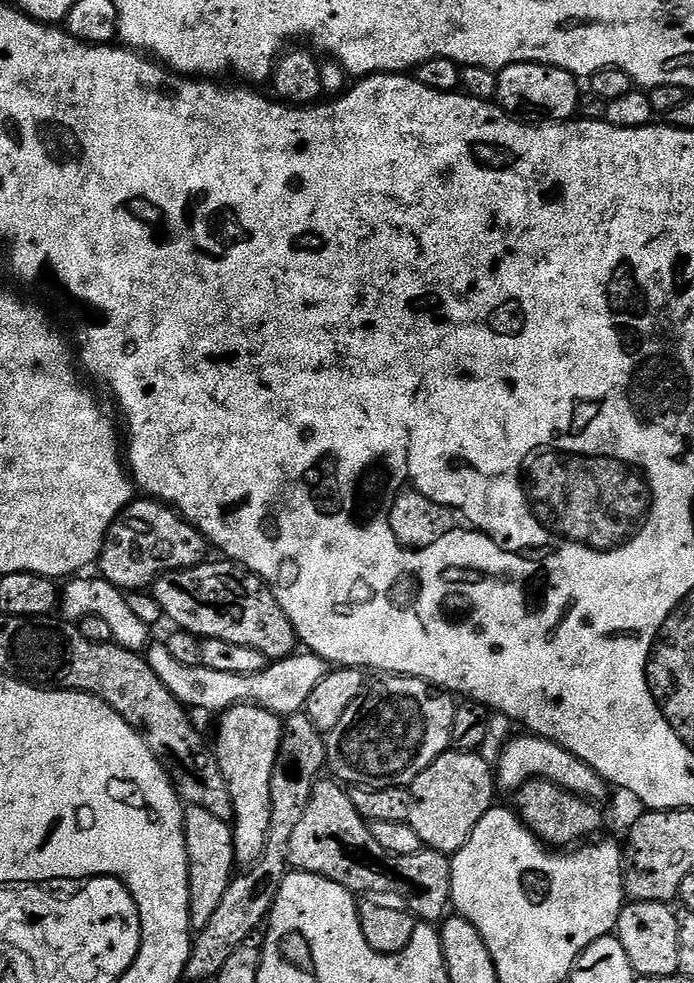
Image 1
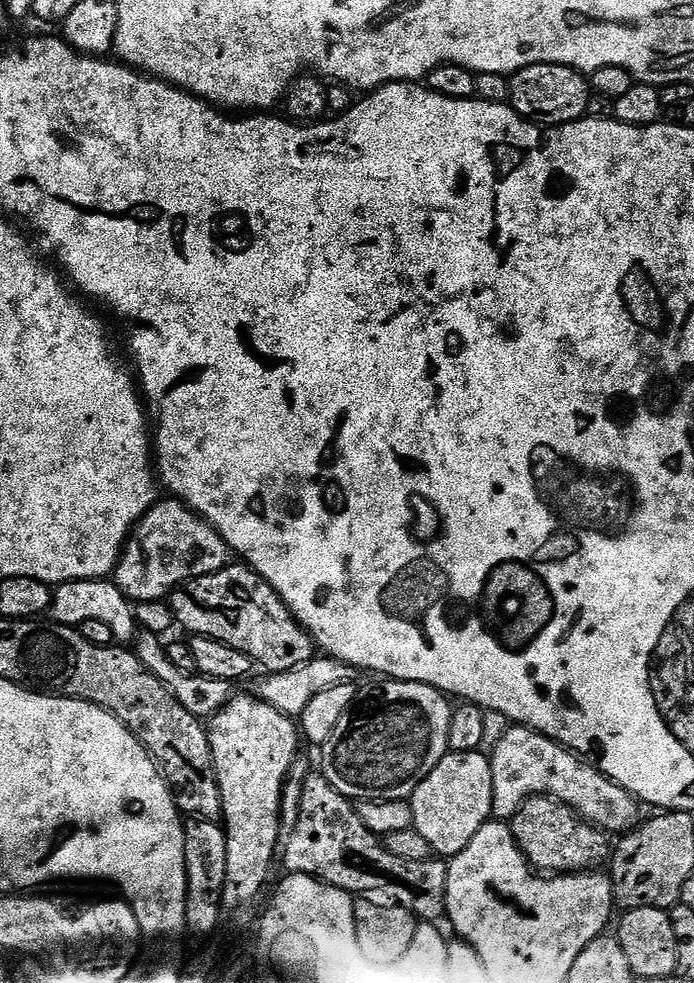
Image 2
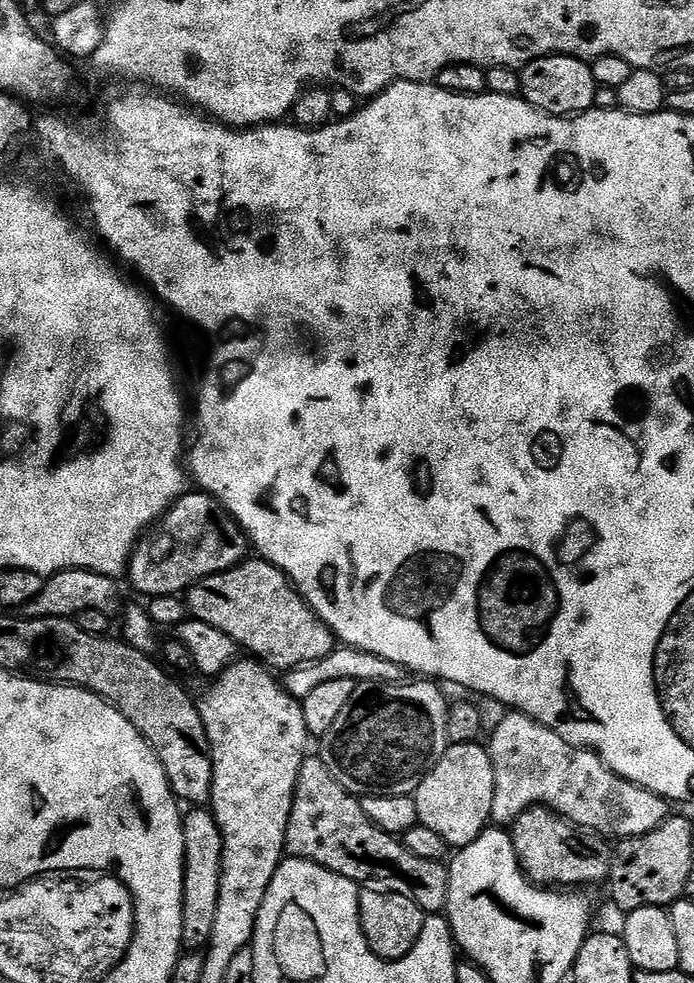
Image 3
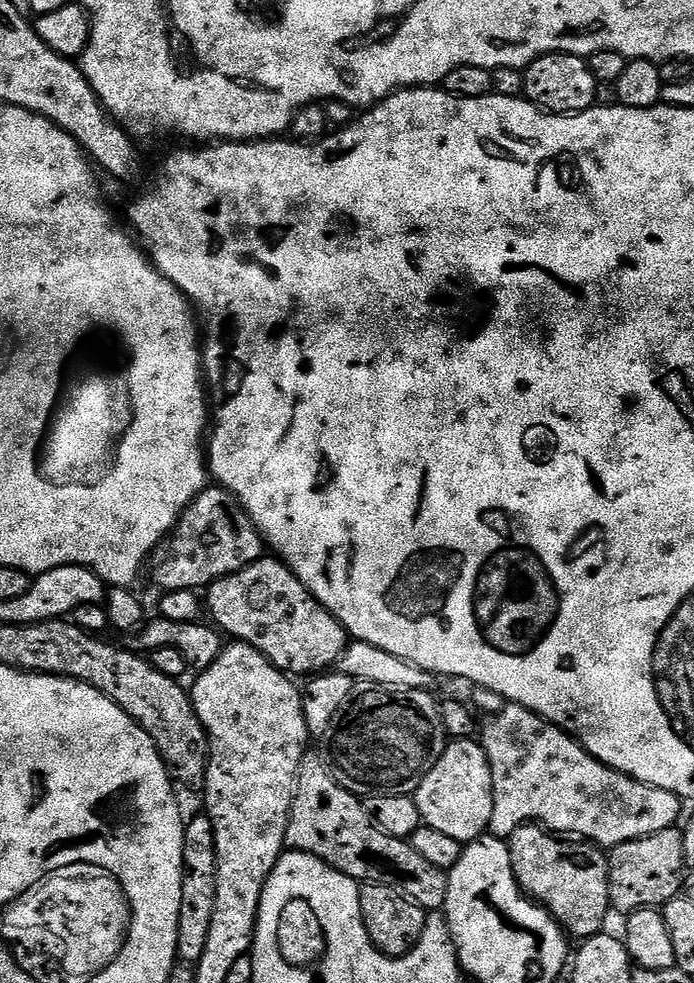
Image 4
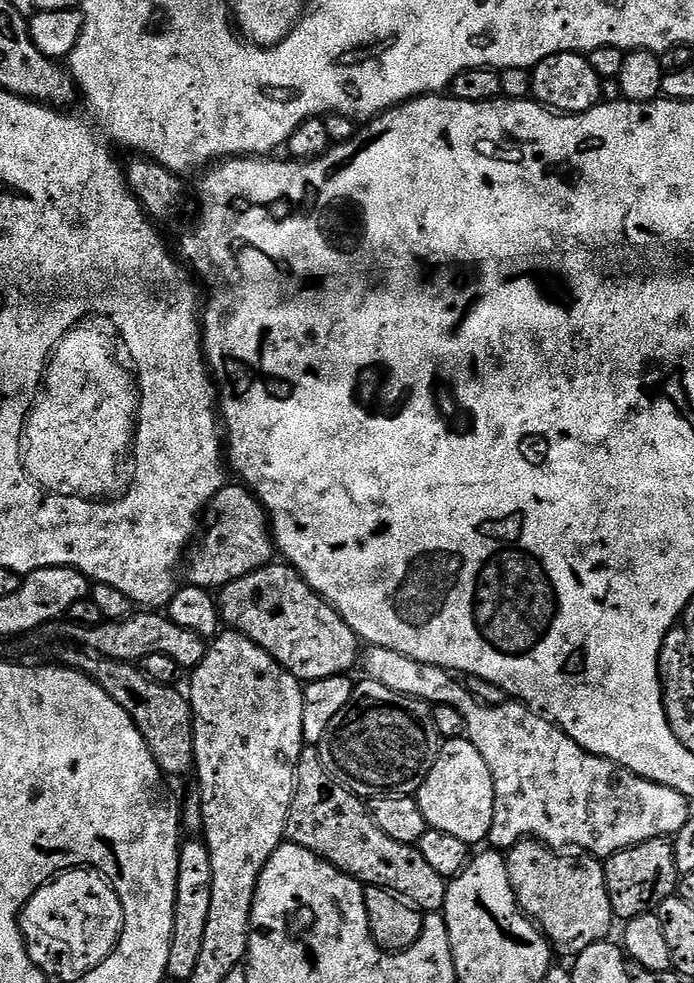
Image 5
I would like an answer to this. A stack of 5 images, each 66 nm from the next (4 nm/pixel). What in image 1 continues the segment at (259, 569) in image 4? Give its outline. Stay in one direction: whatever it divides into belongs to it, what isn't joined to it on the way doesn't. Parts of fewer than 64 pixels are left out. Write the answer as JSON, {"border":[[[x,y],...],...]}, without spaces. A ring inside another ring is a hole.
{"border":[[[227,558],[217,561],[217,564],[205,562],[197,568],[168,572],[157,578],[151,585],[150,595],[162,606],[165,617],[169,621],[172,619],[179,631],[204,640],[250,646],[250,650],[258,650],[272,662],[293,655],[298,648],[296,630],[264,579]]]}

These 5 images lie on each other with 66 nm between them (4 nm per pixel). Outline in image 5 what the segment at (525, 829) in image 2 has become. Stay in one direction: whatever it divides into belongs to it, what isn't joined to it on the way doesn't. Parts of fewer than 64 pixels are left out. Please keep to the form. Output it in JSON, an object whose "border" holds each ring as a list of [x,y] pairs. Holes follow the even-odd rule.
{"border":[[[529,838],[507,849],[506,859],[510,886],[524,915],[543,932],[559,955],[561,952],[574,958],[586,946],[609,939],[614,917],[603,863],[591,854],[564,855],[568,854]]]}

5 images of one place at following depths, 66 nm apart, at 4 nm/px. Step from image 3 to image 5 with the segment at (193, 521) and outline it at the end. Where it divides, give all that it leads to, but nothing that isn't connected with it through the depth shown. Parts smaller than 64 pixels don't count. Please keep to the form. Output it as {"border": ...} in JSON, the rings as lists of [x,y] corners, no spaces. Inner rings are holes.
{"border":[[[225,483],[224,488],[218,490],[218,494],[214,494],[214,498],[202,513],[202,531],[182,560],[182,576],[184,572],[188,584],[209,590],[219,590],[225,588],[230,582],[238,582],[238,578],[246,578],[246,574],[254,574],[254,570],[265,568],[266,565],[273,563],[277,555],[278,545],[274,539],[268,514],[260,503],[260,497],[243,483],[235,483]]]}

